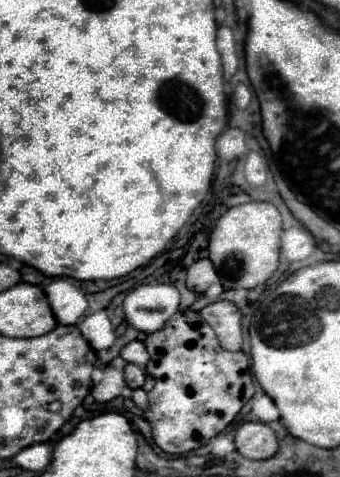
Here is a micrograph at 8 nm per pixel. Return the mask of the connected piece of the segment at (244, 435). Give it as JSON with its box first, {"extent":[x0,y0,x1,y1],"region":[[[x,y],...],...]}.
{"extent":[236,423,278,459],"region":[[[244,423],[236,431],[236,451],[248,459],[270,459],[278,451],[274,431],[266,423]]]}

